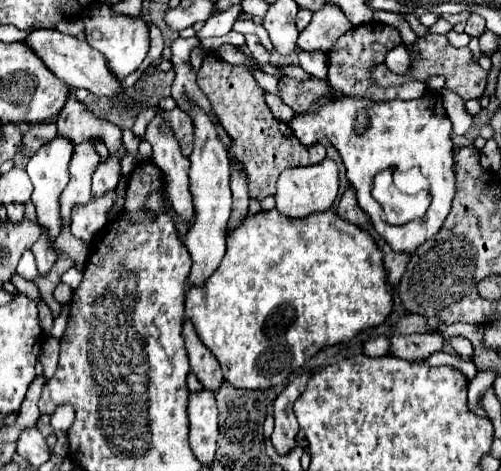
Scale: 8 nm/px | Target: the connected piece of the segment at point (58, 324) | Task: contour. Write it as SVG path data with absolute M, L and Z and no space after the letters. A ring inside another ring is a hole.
M69 303L67 305L63 305L63 309L61 309L61 313L59 313L59 317L55 319L55 323L53 323L53 329L51 329L51 335L53 337L61 337L63 335L63 331L65 331L65 327L67 327L67 317L69 317Z

